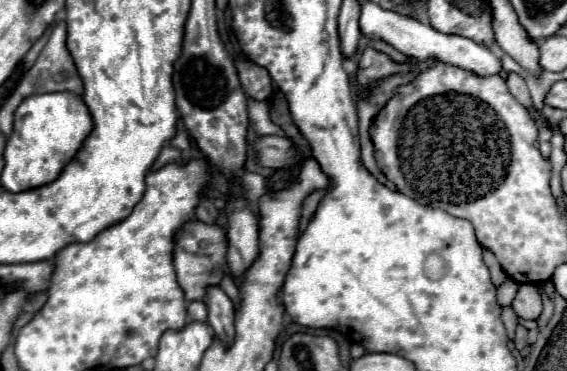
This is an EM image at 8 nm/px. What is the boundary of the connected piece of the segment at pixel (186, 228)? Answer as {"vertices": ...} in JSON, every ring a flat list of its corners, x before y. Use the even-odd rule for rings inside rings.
{"vertices":[[191,221,183,225,175,239,175,271,187,301,205,299,207,289,221,283,227,273,227,231,219,225,205,225,201,221]]}

